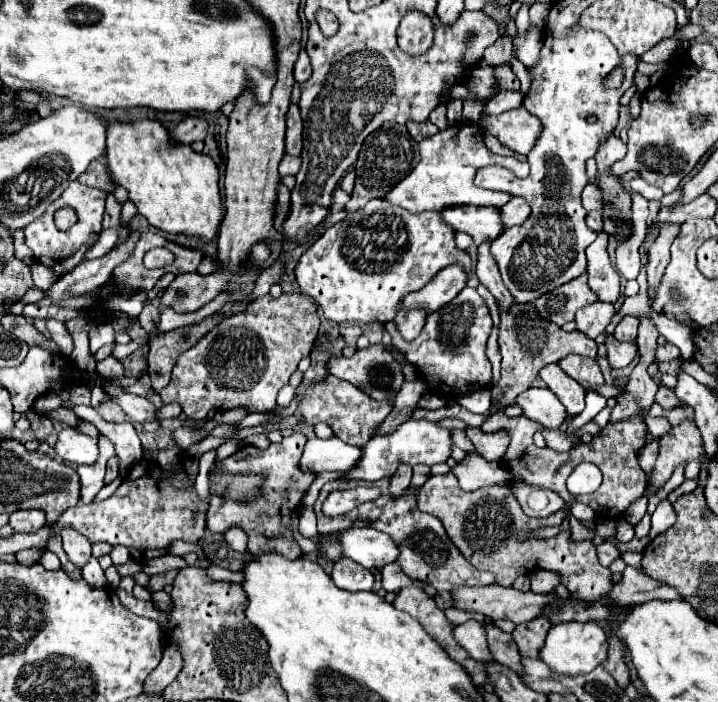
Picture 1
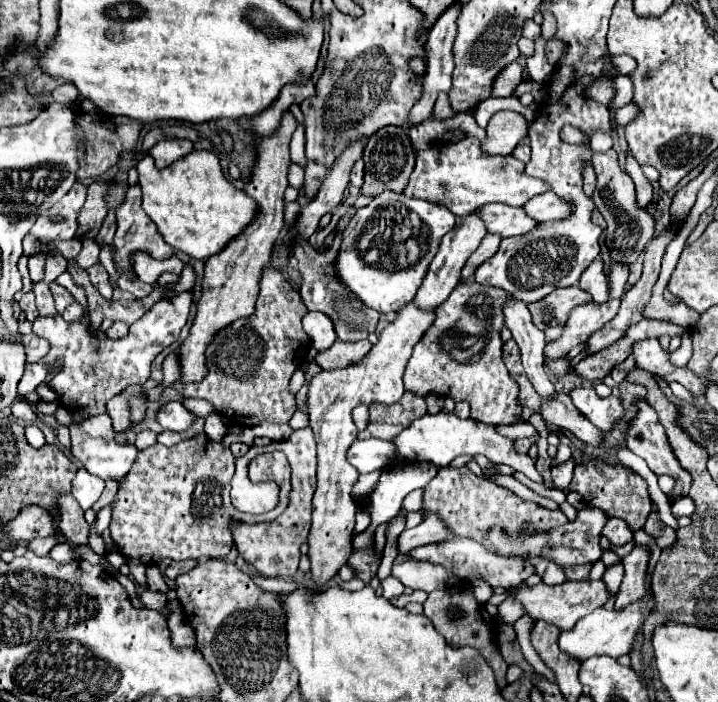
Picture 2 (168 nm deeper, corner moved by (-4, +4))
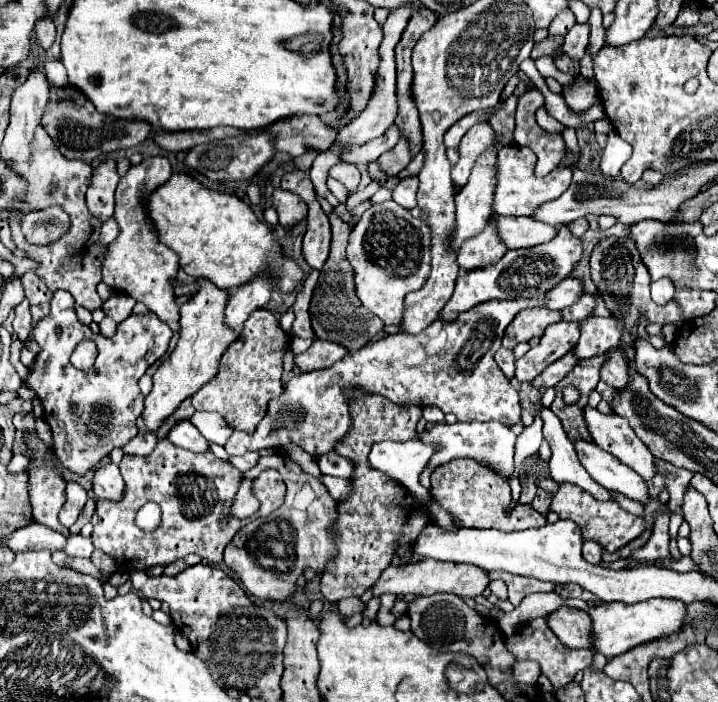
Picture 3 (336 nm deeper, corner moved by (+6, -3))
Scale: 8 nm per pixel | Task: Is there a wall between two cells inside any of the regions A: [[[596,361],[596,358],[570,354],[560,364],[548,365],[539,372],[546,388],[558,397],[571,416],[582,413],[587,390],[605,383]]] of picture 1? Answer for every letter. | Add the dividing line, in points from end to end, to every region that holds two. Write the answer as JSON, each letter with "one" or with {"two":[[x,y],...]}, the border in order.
{"A":{"two":[[559,364],[567,375],[576,380],[586,390]]}}

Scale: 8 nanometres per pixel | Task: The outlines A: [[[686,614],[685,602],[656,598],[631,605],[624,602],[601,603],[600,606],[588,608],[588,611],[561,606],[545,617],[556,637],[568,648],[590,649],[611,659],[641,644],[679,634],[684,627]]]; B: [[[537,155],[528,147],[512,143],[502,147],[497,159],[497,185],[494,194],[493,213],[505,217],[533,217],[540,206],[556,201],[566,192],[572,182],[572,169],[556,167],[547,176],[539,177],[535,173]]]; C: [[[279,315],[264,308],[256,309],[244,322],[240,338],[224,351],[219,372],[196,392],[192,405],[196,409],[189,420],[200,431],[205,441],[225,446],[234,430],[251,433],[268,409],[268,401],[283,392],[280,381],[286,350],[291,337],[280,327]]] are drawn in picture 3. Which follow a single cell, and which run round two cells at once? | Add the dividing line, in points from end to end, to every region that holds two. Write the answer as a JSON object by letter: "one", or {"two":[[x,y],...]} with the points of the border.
{"A":{"two":[[587,611],[591,618],[593,650]]},"B":"one","C":{"two":[[196,411],[216,411],[234,429]]}}

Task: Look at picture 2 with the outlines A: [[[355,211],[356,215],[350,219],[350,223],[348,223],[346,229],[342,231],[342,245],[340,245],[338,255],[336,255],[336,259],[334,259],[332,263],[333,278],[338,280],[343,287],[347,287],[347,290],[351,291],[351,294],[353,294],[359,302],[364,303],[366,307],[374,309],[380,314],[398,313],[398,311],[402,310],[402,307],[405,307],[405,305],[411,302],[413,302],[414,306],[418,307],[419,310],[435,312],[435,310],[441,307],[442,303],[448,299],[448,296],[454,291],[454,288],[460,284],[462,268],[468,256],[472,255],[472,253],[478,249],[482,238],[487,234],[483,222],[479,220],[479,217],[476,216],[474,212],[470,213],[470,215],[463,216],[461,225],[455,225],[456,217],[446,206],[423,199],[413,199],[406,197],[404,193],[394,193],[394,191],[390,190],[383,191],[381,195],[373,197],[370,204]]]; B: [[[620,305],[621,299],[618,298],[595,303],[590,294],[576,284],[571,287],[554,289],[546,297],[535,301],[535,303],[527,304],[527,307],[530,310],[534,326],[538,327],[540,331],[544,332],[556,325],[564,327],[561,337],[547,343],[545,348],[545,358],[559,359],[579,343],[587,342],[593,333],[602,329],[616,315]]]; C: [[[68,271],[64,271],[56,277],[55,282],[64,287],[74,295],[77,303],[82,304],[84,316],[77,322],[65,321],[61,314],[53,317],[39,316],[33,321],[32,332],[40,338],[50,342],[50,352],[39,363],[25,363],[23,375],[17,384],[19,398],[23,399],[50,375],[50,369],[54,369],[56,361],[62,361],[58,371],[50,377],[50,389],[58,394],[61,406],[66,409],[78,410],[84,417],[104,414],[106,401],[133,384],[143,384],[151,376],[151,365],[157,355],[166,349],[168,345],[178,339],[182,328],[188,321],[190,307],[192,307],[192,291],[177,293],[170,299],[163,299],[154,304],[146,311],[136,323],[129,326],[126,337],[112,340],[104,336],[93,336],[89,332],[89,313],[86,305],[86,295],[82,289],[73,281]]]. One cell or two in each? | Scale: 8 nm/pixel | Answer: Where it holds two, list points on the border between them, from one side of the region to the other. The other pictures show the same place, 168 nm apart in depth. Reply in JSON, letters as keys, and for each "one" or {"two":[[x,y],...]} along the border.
{"A":{"two":[[455,226],[440,240],[437,251],[429,262],[425,277],[414,293],[413,301]]},"B":{"two":[[593,300],[578,304],[569,313],[563,325]]},"C":"one"}

